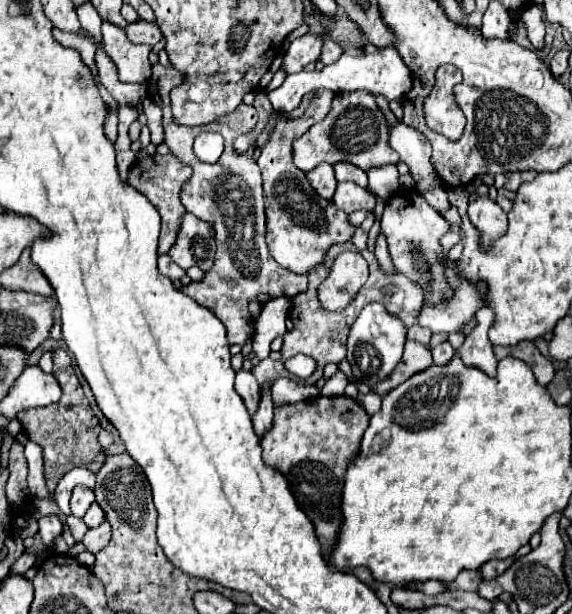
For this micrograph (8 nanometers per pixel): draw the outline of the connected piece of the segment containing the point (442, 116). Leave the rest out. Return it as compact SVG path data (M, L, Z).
M441 66L437 70L435 88L425 100L427 126L453 142L461 138L465 128L465 114L453 96L453 88L459 82L463 82L463 76L455 66Z

